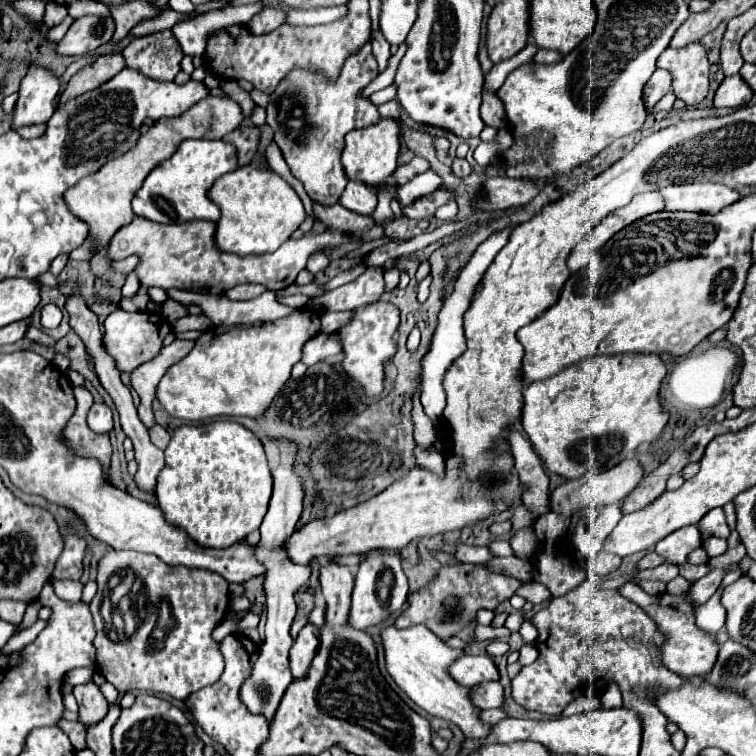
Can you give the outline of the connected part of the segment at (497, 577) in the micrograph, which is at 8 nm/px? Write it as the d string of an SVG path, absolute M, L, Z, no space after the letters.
M454 564L440 568L436 576L418 592L408 596L408 608L400 616L408 616L406 626L426 624L438 638L448 640L462 628L476 620L478 610L496 610L498 604L508 600L524 582L514 576L492 572L486 564Z

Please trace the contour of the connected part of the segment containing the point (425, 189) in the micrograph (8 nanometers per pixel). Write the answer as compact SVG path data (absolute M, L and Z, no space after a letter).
M428 170L424 174L418 174L414 176L410 182L402 184L398 188L398 194L396 198L406 206L408 202L414 202L422 196L428 196L430 192L434 192L438 186L442 184L442 176L436 172L436 170Z

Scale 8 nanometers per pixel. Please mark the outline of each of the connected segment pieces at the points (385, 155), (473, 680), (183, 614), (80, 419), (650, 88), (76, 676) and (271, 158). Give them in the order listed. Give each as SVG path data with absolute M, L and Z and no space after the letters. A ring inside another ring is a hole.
M384 118L376 126L352 130L346 134L346 146L342 152L342 166L348 180L364 182L366 186L376 186L386 182L388 176L398 168L398 150L400 150L400 124Z
M462 654L460 658L456 658L456 662L452 662L452 666L448 666L448 674L452 674L456 682L468 688L484 680L498 680L498 670L492 658L486 654L484 656Z
M110 550L98 562L96 582L98 594L90 602L90 612L98 632L94 638L98 672L102 672L122 694L128 690L150 690L184 700L188 694L220 678L224 660L218 644L210 636L218 622L226 618L230 604L228 582L224 582L220 574L186 566L168 566L152 554ZM102 614L138 614L136 634L124 634L126 638L120 634L118 640L112 640L106 632ZM156 626L166 630L162 648L152 646L152 632Z
M82 388L80 406L74 412L74 416L70 418L68 426L64 428L64 438L68 440L68 446L72 446L72 450L78 452L80 456L98 458L104 464L104 470L108 474L108 464L110 464L110 454L112 454L110 438L108 438L108 434L94 434L88 428L88 424L86 424L88 406L92 406L92 396L86 388Z
M664 70L654 72L644 86L644 104L646 104L646 108L652 108L670 90L672 90L672 74L668 74Z
M76 668L69 671L65 675L65 682L70 684L70 686L76 686L76 684L84 684L92 678L94 670L84 670L84 668Z
M274 141L268 145L265 157L268 160L270 167L284 180L286 180L297 192L302 200L307 216L313 217L312 201L310 197L306 193L303 184L291 174L279 147Z

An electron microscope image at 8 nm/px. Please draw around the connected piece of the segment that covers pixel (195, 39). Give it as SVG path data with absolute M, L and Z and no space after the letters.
M260 2L246 4L246 6L234 6L224 10L212 10L204 16L198 16L194 20L180 22L172 28L178 42L182 44L184 54L190 56L202 56L206 50L206 36L214 28L228 28L232 24L246 24L256 12L262 10Z

